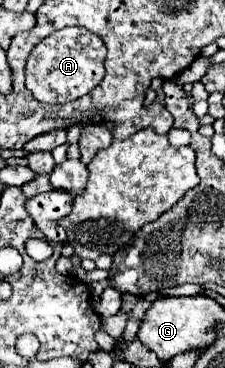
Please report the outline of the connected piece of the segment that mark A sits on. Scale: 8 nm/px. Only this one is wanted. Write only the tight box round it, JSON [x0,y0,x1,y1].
[26,27,106,103]

